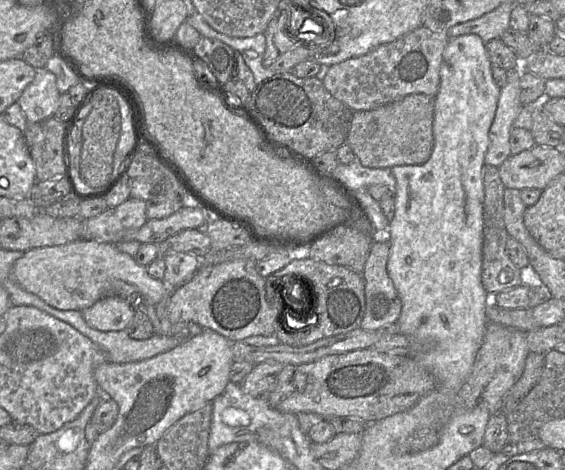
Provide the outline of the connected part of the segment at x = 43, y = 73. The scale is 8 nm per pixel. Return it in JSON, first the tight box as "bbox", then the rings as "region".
{"bbox":[17,68,60,122],"region":[[[45,68],[38,69],[34,80],[17,100],[28,122],[53,117],[60,103],[56,76]]]}

